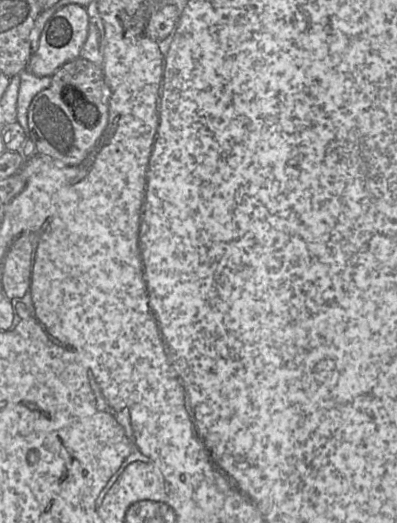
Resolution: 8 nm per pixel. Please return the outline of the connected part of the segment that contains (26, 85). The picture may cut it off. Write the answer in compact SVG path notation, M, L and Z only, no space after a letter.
M27 69L19 75L20 87L17 100L17 122L22 126L29 138L28 130L28 108L36 94L48 88L51 84L51 77L36 76Z

